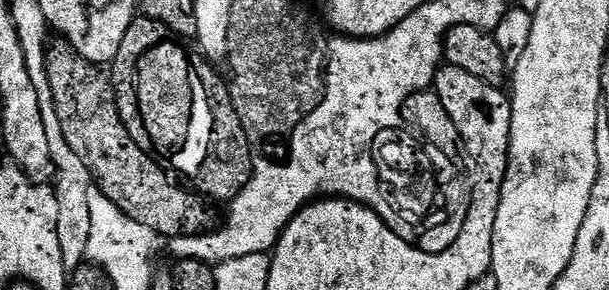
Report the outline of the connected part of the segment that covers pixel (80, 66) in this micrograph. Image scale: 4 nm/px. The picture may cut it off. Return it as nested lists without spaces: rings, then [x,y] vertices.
[[[58,37],[55,40],[46,53],[52,102],[60,117],[60,129],[64,129],[64,141],[68,141],[80,161],[88,165],[91,180],[98,190],[132,221],[147,226],[158,237],[166,235],[165,238],[171,240],[179,239],[181,235],[209,232],[210,222],[214,219],[211,204],[203,196],[175,182],[161,165],[140,149],[140,145],[136,145],[136,141],[132,141],[118,112],[107,72],[99,64],[80,57],[78,50],[66,39]]]

